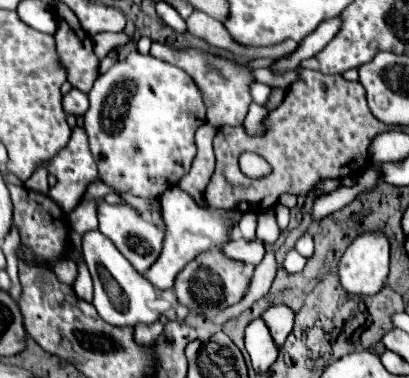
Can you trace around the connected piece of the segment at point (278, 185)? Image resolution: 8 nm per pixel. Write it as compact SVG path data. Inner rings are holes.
M298 69L300 79L286 91L280 107L268 119L268 131L262 137L250 137L242 127L222 127L214 137L216 171L206 187L206 199L216 209L246 211L269 210L282 193L308 195L324 179L358 177L368 167L368 145L378 133L392 127L380 123L370 111L364 87L346 81L340 75L324 75L310 69ZM242 151L262 155L272 165L272 175L248 179L238 169Z

